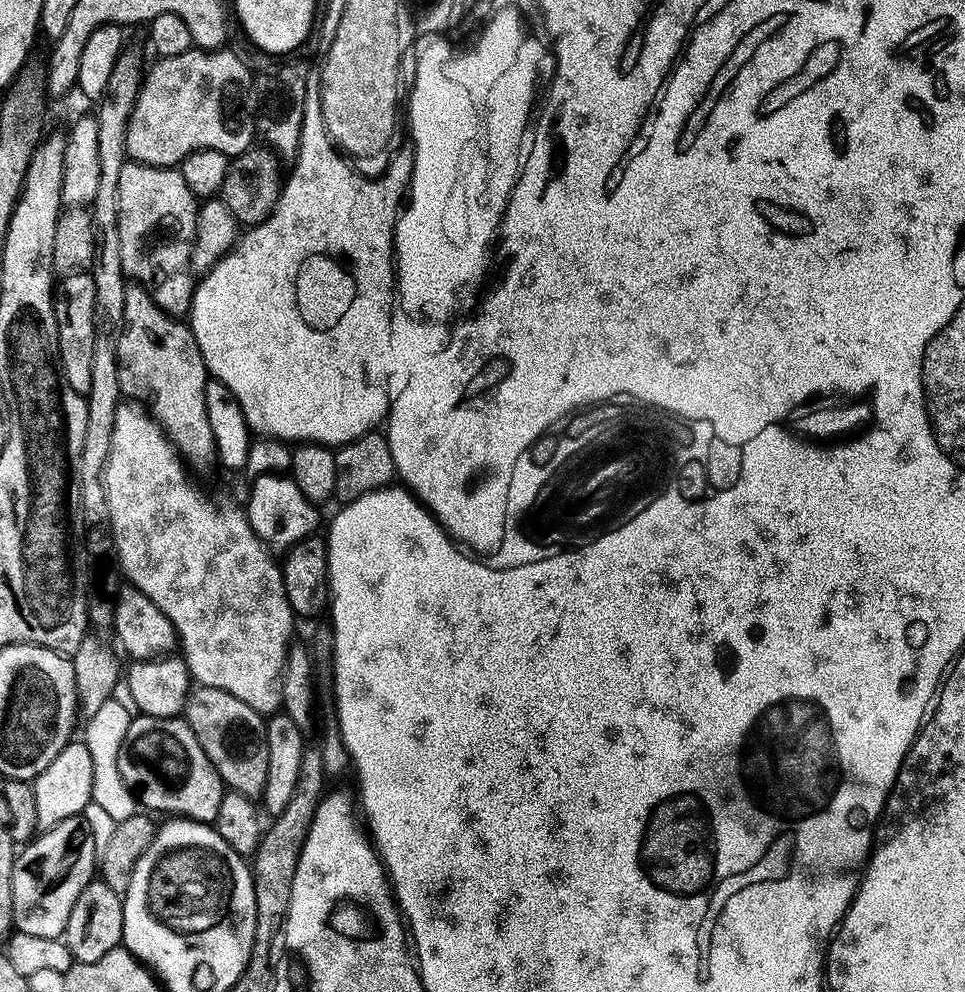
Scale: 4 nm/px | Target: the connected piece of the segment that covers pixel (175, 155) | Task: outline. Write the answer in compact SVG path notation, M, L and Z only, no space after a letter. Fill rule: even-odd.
M193 46L182 54L159 57L155 61L157 64L143 73L140 92L126 126L129 161L155 168L176 168L198 150L218 150L231 158L253 147L252 135L255 137L258 132L258 120L254 115L254 72L238 53L228 51Z

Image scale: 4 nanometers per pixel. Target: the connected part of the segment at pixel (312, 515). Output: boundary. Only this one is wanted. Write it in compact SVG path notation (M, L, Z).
M265 474L255 477L251 481L252 489L248 492L248 504L246 511L248 521L258 534L258 538L263 544L267 544L269 549L287 550L293 548L298 541L307 536L313 535L320 524L320 516L317 505L298 490L298 486L292 481L288 474Z

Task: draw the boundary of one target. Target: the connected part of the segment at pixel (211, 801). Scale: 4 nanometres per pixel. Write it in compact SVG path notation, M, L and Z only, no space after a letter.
M140 714L132 719L126 736L122 740L118 752L118 773L122 782L132 792L141 805L144 804L149 813L168 812L169 817L184 817L197 820L199 823L211 825L218 818L218 805L222 802L226 785L220 779L218 770L206 758L206 750L198 746L198 738L194 738L194 730L190 730L187 720L171 716L170 718L154 718Z

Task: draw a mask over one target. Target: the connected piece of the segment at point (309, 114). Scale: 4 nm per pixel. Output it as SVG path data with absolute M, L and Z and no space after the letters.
M309 71L300 148L296 151L295 161L291 165L292 173L289 176L287 173L283 181L280 197L274 210L260 224L251 225L237 239L236 246L231 248L209 272L203 273L202 279L197 283L196 292L192 296L190 327L202 350L202 358L206 362L209 373L226 386L230 386L230 394L238 398L238 406L242 406L242 414L246 414L249 429L257 437L285 442L296 440L295 442L339 446L349 444L351 440L356 440L373 431L380 424L378 413L384 412L384 395L379 389L384 381L381 364L386 350L385 324L389 307L387 288L390 286L390 238L396 236L396 230L392 227L392 212L395 204L400 200L403 201L409 191L412 182L413 149L408 147L400 148L396 153L393 151L386 170L380 176L364 176L361 172L357 172L355 167L337 151L332 139L328 137L324 119L320 113L320 103L317 100L320 84L320 72Z

